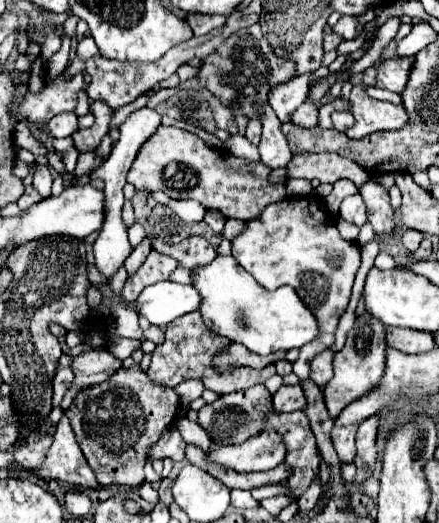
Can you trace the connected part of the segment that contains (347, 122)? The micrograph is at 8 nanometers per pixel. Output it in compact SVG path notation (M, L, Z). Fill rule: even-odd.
M333 112L333 128L337 132L347 132L353 126L353 114L351 112Z

